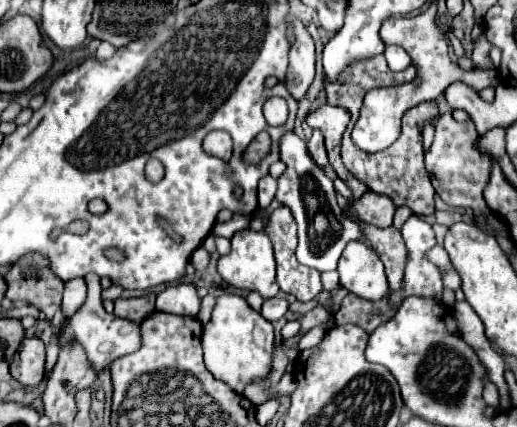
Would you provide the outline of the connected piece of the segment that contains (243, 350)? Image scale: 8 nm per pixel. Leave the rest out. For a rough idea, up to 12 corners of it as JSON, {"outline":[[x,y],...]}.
{"outline":[[222,295],[202,331],[206,369],[238,395],[268,377],[274,329]]}

